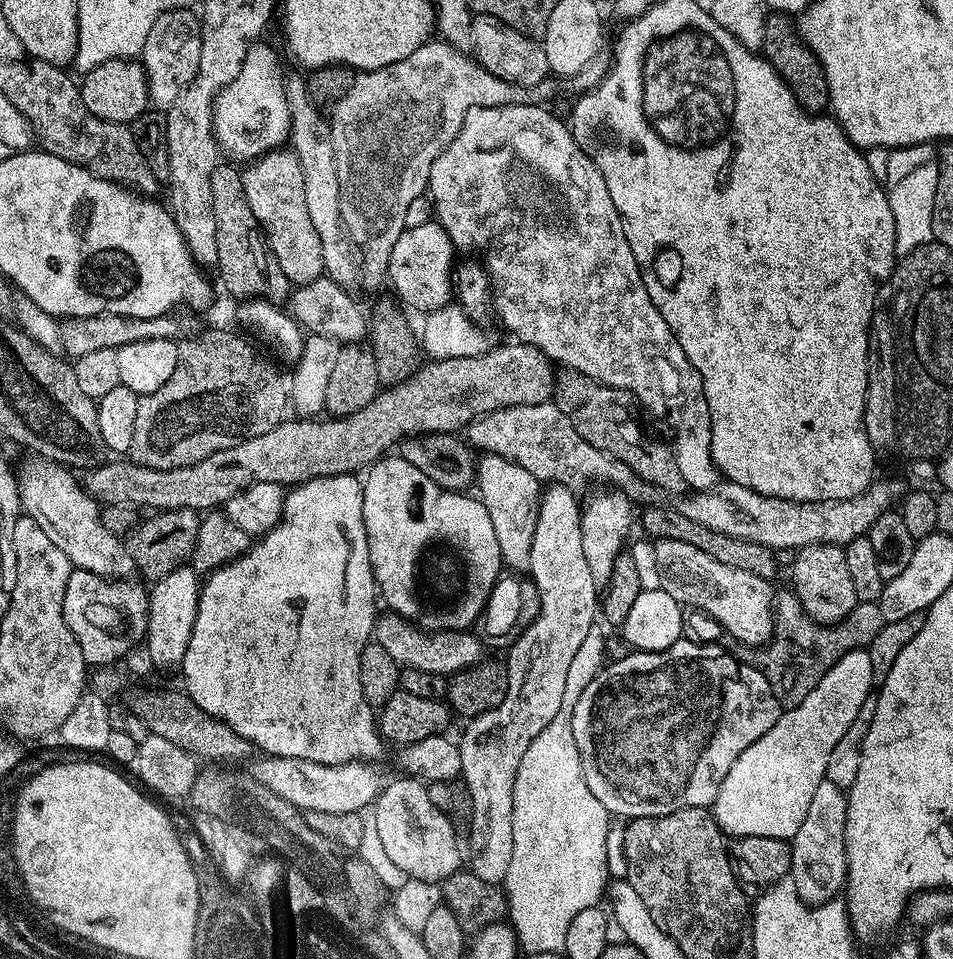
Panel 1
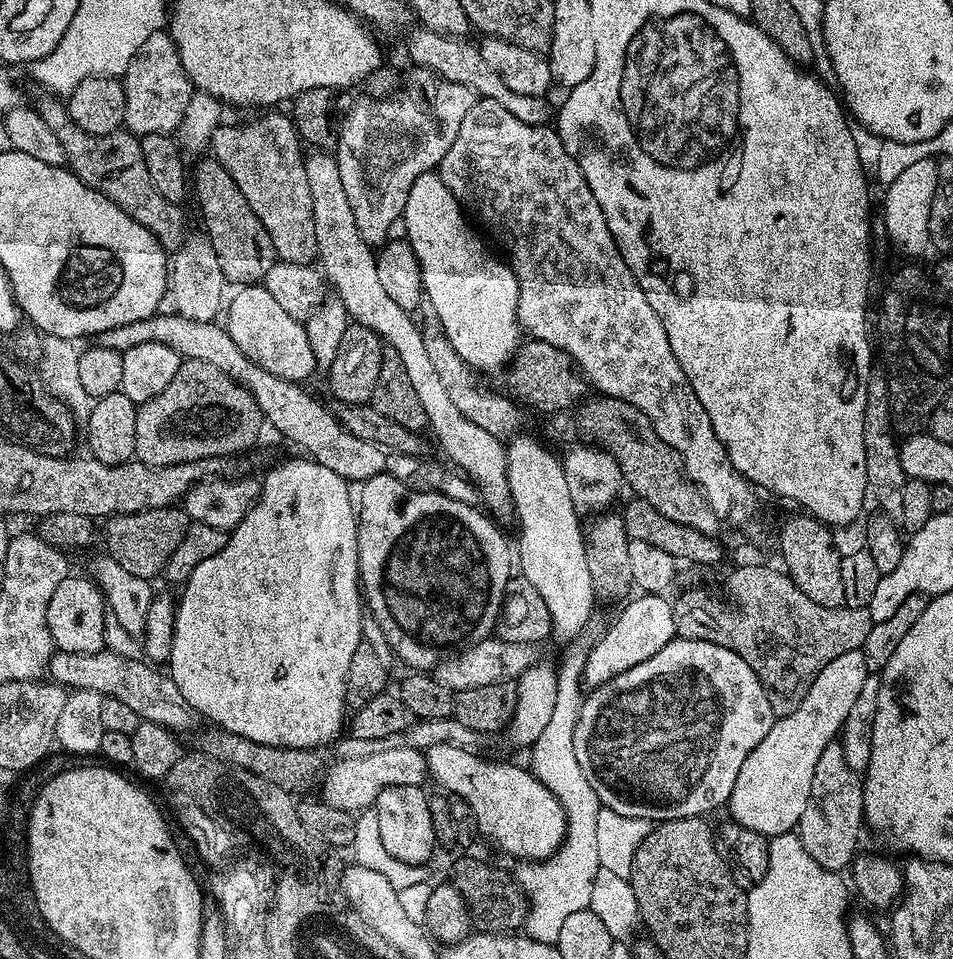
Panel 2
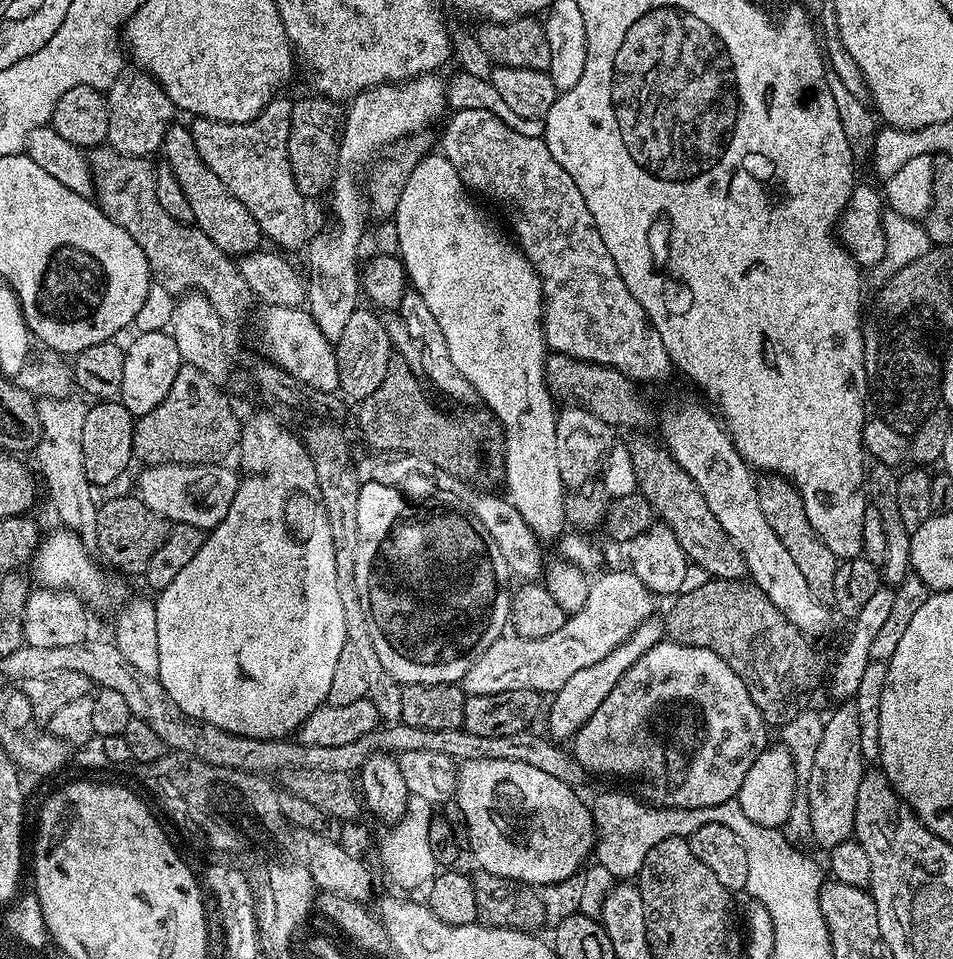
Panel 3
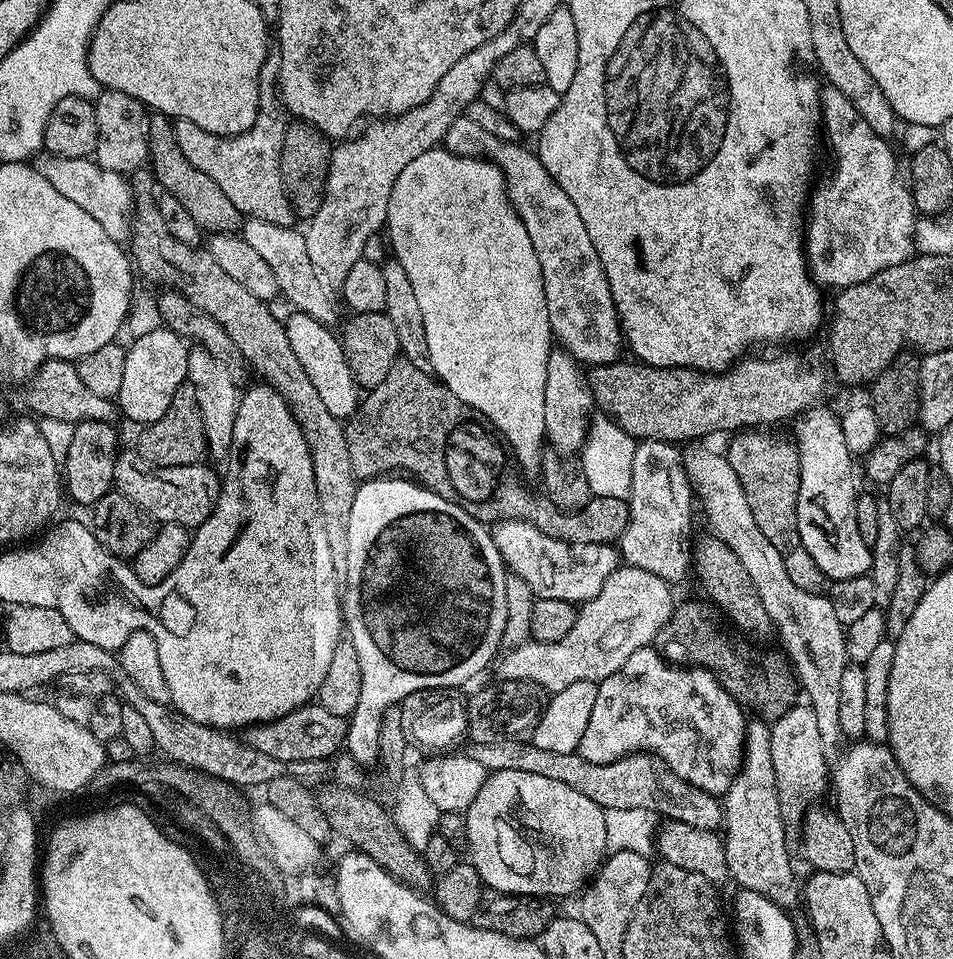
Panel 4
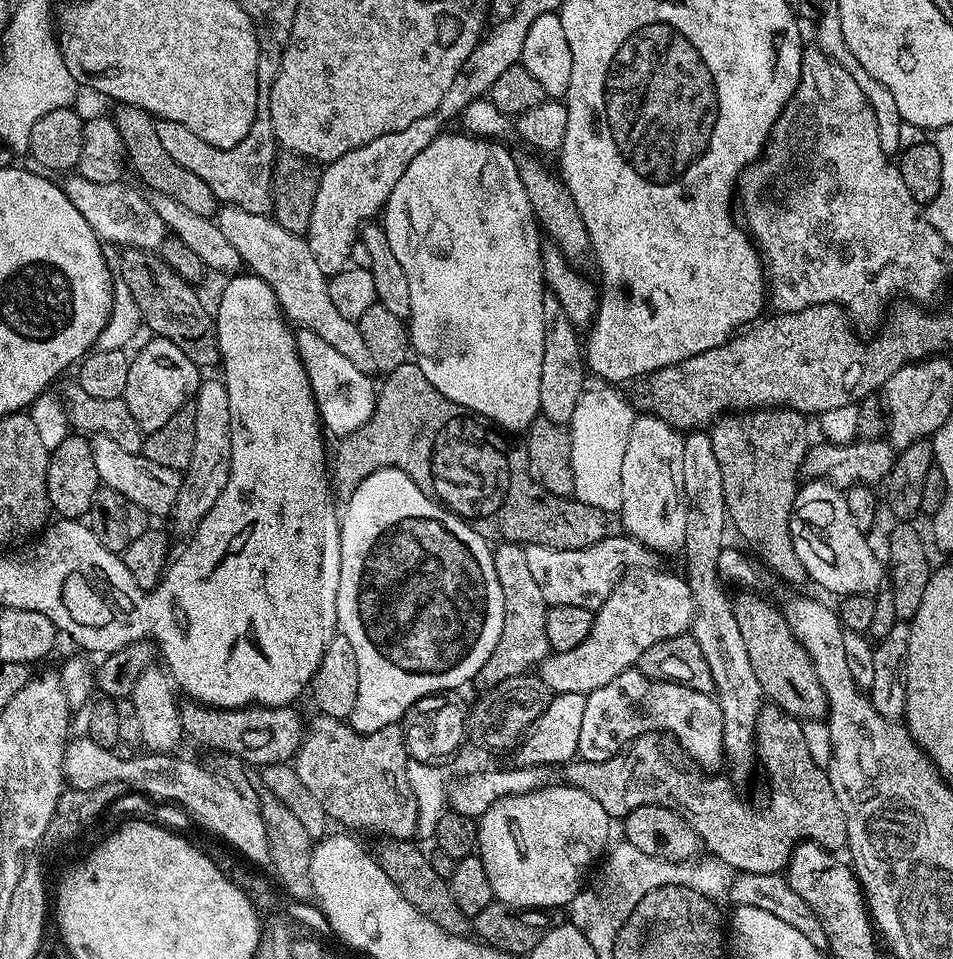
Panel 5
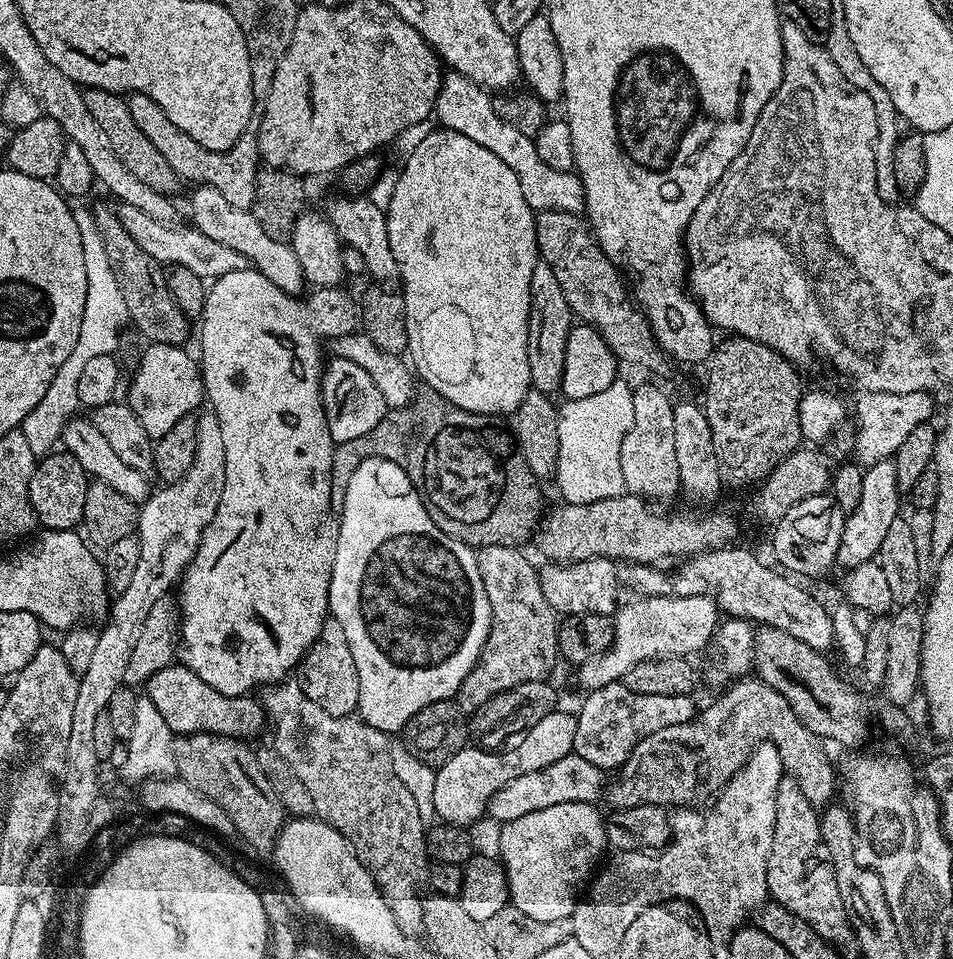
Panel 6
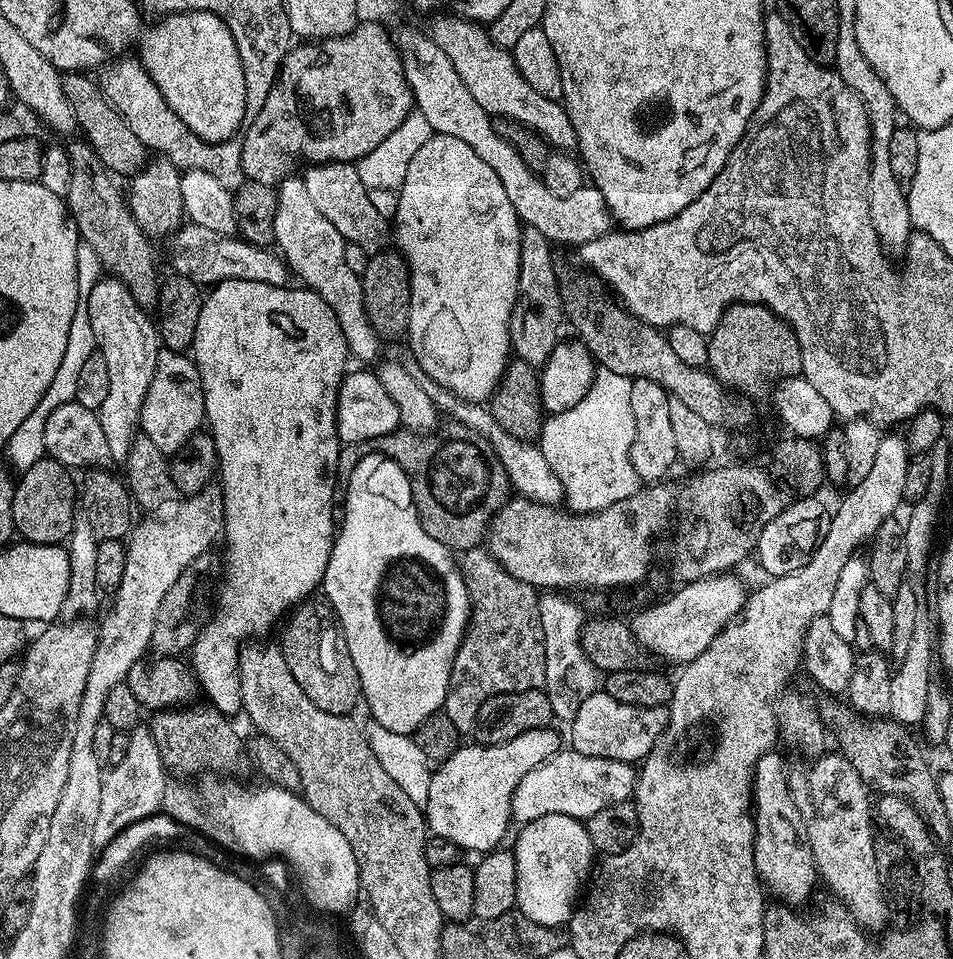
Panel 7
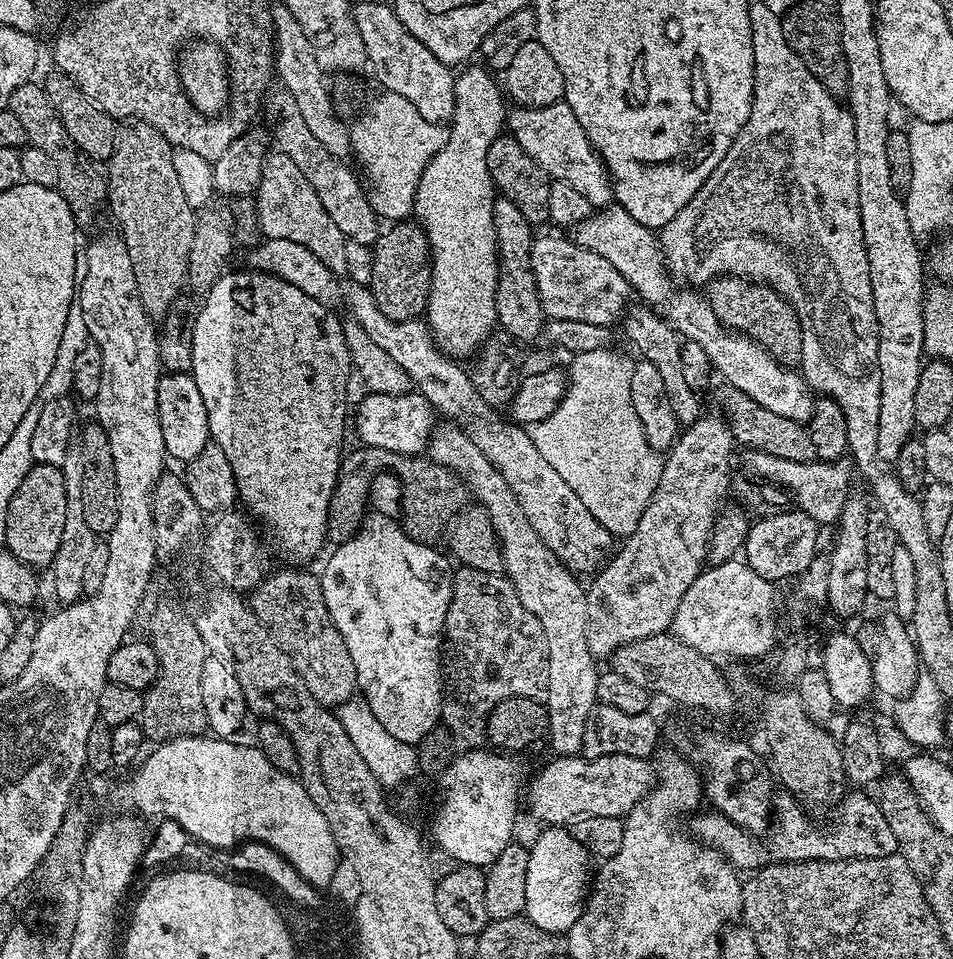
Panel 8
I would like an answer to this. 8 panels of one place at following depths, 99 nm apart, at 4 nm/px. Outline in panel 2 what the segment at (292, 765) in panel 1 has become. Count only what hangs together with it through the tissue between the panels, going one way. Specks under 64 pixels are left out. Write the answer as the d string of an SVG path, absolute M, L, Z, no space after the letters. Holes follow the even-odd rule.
M394 746L378 750L378 754L337 759L335 763L329 768L327 765L318 784L319 795L330 806L338 806L338 810L353 814L371 809L378 794L390 786L421 786L429 779L427 755L408 746Z

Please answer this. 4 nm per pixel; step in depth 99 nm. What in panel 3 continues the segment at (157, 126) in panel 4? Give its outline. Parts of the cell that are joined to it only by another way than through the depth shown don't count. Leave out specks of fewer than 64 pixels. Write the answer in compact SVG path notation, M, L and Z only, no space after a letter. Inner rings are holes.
M173 122L166 130L164 143L162 145L163 159L174 170L174 178L178 178L178 186L182 186L182 194L190 202L190 211L194 214L192 224L200 228L201 232L218 246L219 250L233 258L248 255L249 252L257 251L261 247L262 233L258 222L254 222L254 214L226 190L226 182L202 162L198 150L194 146L191 127L180 125L180 122Z

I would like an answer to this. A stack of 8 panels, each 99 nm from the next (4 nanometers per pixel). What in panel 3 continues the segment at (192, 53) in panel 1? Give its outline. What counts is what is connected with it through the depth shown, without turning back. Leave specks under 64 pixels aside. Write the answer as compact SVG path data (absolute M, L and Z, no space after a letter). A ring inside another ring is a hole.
M143 70L125 71L107 89L106 99L110 114L110 130L106 141L109 147L122 155L139 157L151 157L152 152L161 151L166 130L174 122L175 116L172 115L177 115L178 110L157 80Z

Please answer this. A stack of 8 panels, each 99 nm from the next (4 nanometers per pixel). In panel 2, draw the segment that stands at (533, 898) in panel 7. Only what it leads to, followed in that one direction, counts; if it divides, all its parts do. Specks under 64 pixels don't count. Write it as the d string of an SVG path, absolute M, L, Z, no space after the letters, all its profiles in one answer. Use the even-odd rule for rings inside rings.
M438 742L438 746L430 746L426 753L428 758L428 774L445 793L465 799L470 810L476 816L479 835L485 840L493 840L508 856L517 856L520 862L545 860L555 854L564 842L566 834L566 814L562 802L554 798L546 786L527 767L519 768L516 764L499 764L496 760L483 760L476 756L475 751L467 750L462 746L450 746L446 742Z

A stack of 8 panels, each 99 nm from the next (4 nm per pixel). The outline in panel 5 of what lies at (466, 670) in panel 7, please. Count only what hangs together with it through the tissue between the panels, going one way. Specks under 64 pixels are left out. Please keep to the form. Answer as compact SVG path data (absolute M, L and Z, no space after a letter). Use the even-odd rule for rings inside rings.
M500 542L493 547L492 557L494 570L498 574L498 586L502 586L504 621L498 646L494 646L494 654L486 658L486 666L482 666L476 675L474 687L477 693L490 691L498 686L498 682L506 682L506 678L531 673L550 654L546 638L546 614L550 606L546 598L542 598L538 582L534 582L524 548L519 544Z

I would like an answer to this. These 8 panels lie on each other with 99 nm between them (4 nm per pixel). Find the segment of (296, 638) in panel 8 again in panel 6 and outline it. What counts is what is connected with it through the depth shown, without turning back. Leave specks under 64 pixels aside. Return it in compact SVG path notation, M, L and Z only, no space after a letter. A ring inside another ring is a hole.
M325 620L318 638L308 647L307 654L298 665L298 683L303 693L312 702L322 707L326 714L334 717L351 716L356 712L358 702L358 669L354 654L350 653L350 642L336 620Z

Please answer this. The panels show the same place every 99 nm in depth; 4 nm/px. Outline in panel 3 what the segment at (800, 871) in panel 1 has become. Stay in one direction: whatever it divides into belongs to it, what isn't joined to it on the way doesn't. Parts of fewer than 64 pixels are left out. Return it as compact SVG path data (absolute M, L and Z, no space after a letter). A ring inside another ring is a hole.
M840 702L835 706L837 708L832 713L827 713L822 742L818 744L813 765L806 775L811 839L820 843L825 850L837 848L842 842L853 839L858 786L866 771L866 761L862 754L862 730L858 726L856 705L852 702Z

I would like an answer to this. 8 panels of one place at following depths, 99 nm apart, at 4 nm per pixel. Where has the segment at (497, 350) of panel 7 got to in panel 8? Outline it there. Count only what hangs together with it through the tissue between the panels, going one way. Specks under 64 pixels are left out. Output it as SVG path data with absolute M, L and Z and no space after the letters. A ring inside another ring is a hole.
M465 67L465 72L456 76L456 105L448 141L426 166L412 207L415 223L426 234L432 251L428 331L441 352L451 358L475 357L498 324L496 287L500 260L496 257L494 234L498 193L486 166L486 150L505 131L506 98L497 77L487 67L479 67Z

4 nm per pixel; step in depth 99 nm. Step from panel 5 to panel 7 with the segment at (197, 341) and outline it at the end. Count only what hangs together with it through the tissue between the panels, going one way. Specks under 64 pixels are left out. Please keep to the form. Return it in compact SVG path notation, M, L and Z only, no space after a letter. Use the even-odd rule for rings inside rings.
M87 141L67 145L71 166L70 186L64 197L69 215L76 224L83 243L94 246L101 265L112 270L111 275L119 278L133 294L135 301L150 308L159 299L159 279L152 266L151 239L145 235L128 208L127 197L114 182L113 173L97 158L97 154Z

